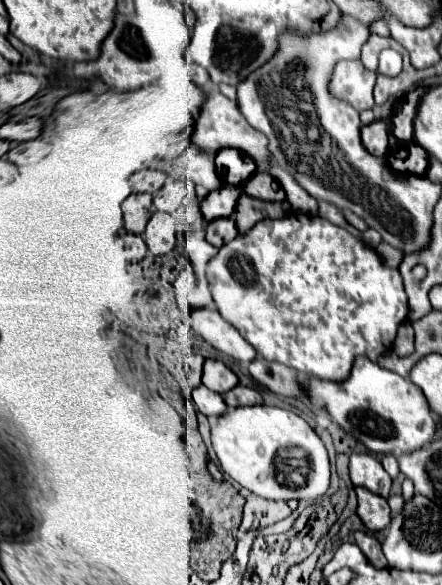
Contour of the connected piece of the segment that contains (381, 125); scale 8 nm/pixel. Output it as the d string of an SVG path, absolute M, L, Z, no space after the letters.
M374 121L368 127L362 127L362 145L364 149L374 155L374 157L382 157L388 149L388 137L390 137L390 129L386 121Z

